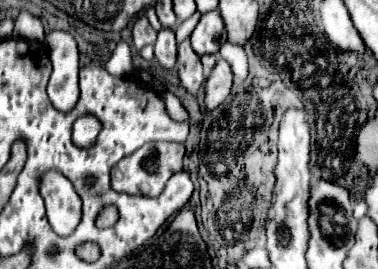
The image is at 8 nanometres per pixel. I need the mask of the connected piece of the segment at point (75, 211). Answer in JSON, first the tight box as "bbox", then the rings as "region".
{"bbox":[40,171,82,237],"region":[[[46,171],[40,179],[40,195],[46,203],[48,221],[54,233],[68,237],[80,223],[82,201],[72,183],[58,171]]]}

